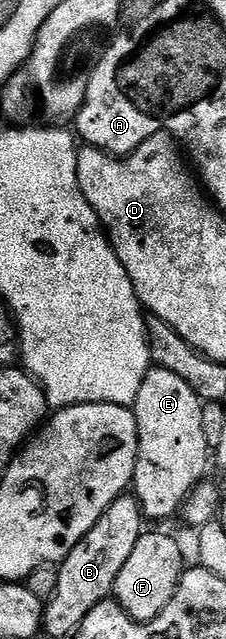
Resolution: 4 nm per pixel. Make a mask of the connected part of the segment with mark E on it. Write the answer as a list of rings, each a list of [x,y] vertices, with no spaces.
[[[150,367],[145,374],[145,382],[141,382],[141,390],[137,390],[137,398],[133,411],[137,418],[139,431],[139,449],[135,463],[135,479],[133,495],[143,508],[143,515],[148,521],[167,520],[178,513],[187,502],[197,485],[204,479],[209,468],[209,445],[205,438],[205,429],[201,427],[201,414],[204,401],[185,382],[185,378],[177,378],[173,370]]]

